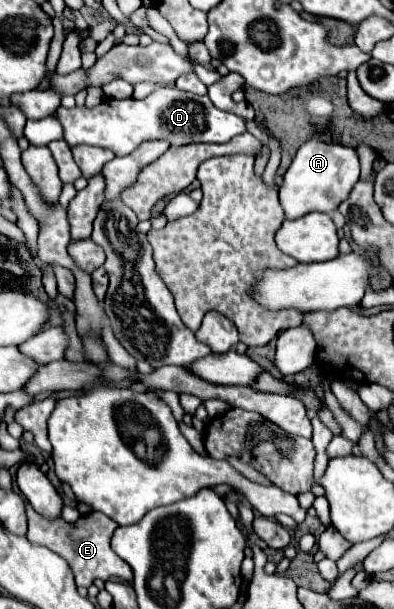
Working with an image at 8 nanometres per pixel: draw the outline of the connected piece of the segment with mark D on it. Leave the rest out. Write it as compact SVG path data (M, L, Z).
M157 86L155 92L149 94L145 100L133 100L133 98L115 100L115 98L107 98L95 108L71 108L71 110L59 106L55 110L55 116L63 126L63 138L65 138L65 142L69 146L77 146L77 144L101 146L101 148L113 150L115 156L125 156L131 150L135 150L141 142L155 140L155 138L169 140L171 146L183 146L183 144L191 144L191 142L219 142L219 144L223 144L223 142L229 142L233 136L239 136L239 134L247 132L245 118L215 108L213 102L209 100L209 96L183 92L183 90L179 90L175 86Z

